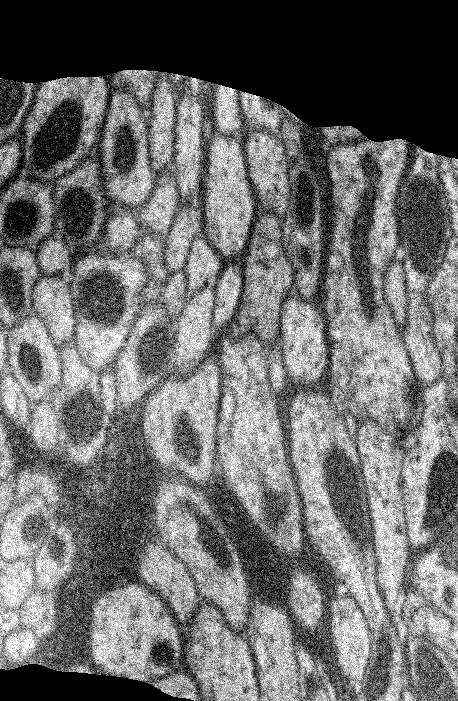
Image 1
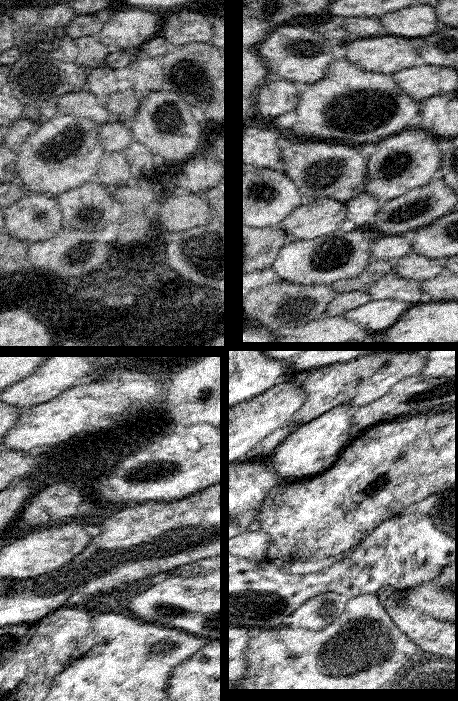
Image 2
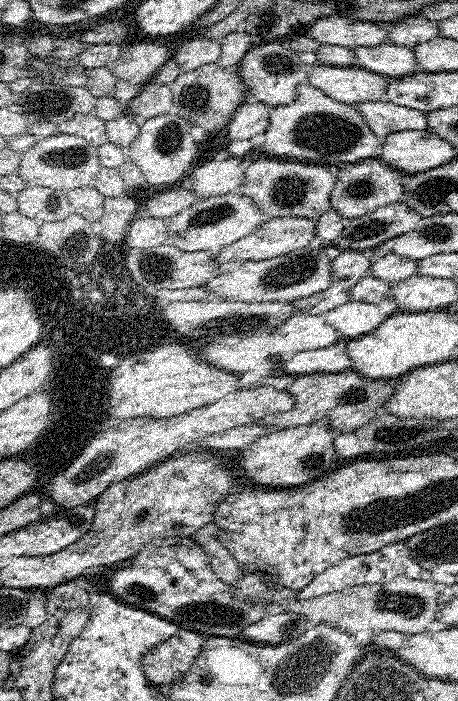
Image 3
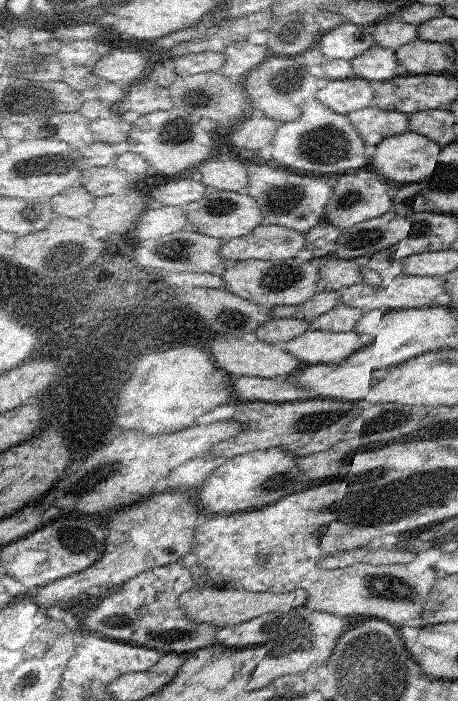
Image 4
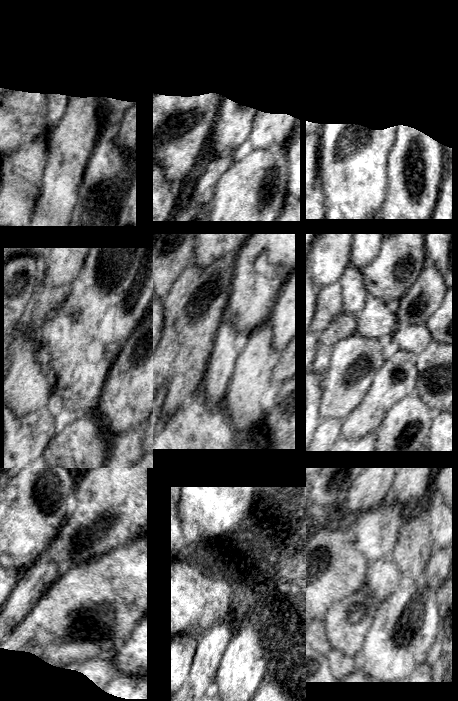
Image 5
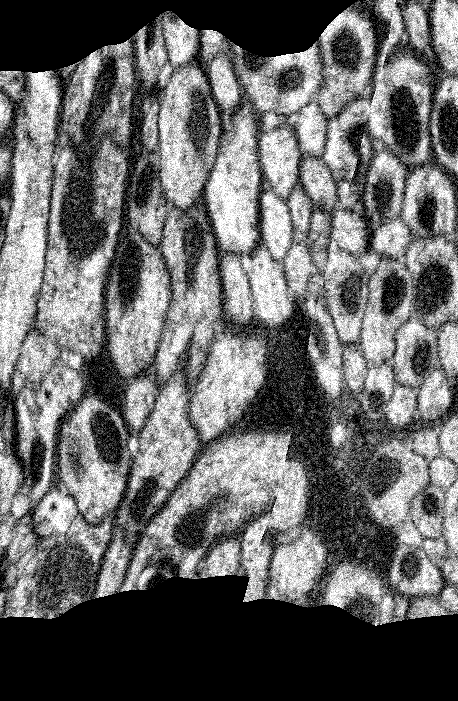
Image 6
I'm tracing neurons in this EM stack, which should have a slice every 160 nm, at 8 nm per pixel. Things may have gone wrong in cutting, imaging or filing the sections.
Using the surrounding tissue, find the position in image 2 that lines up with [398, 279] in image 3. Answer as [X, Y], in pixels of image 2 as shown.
[409, 276]

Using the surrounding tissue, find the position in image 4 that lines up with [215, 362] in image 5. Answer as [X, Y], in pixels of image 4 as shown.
[243, 393]

